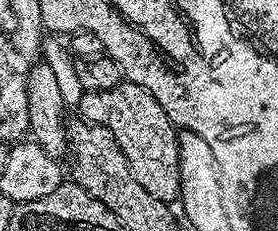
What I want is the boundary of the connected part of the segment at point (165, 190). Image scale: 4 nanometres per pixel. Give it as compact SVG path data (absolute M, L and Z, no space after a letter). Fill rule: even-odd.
M121 80L107 91L84 93L75 107L90 124L101 124L111 131L130 165L131 175L157 200L173 203L181 192L179 183L178 130L151 91L133 81Z

